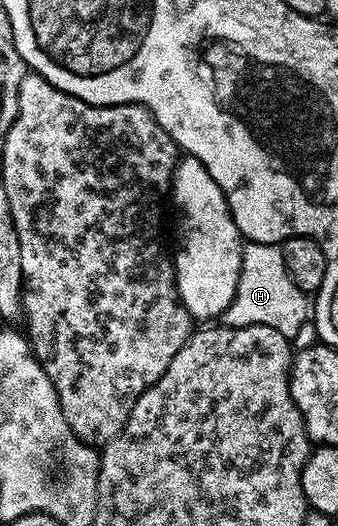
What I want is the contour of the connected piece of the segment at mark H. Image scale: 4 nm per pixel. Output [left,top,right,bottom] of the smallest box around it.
[222,241,309,339]

